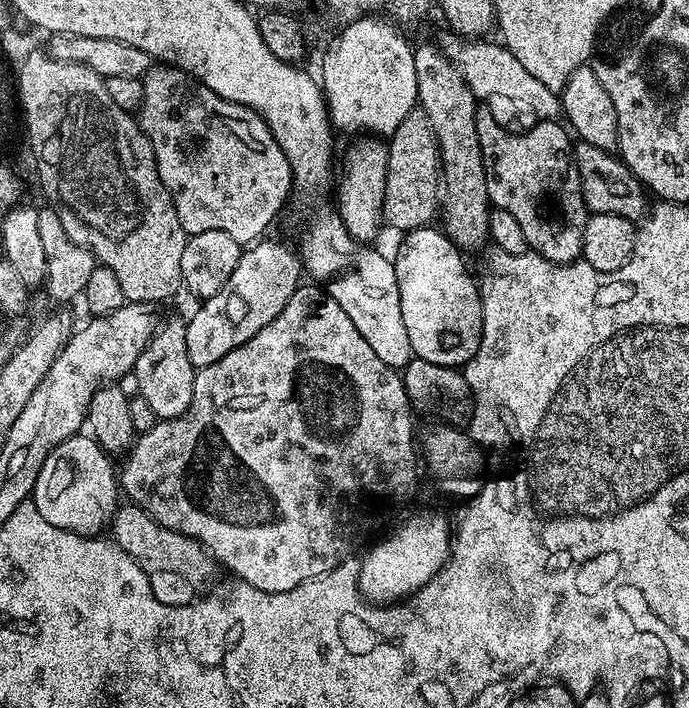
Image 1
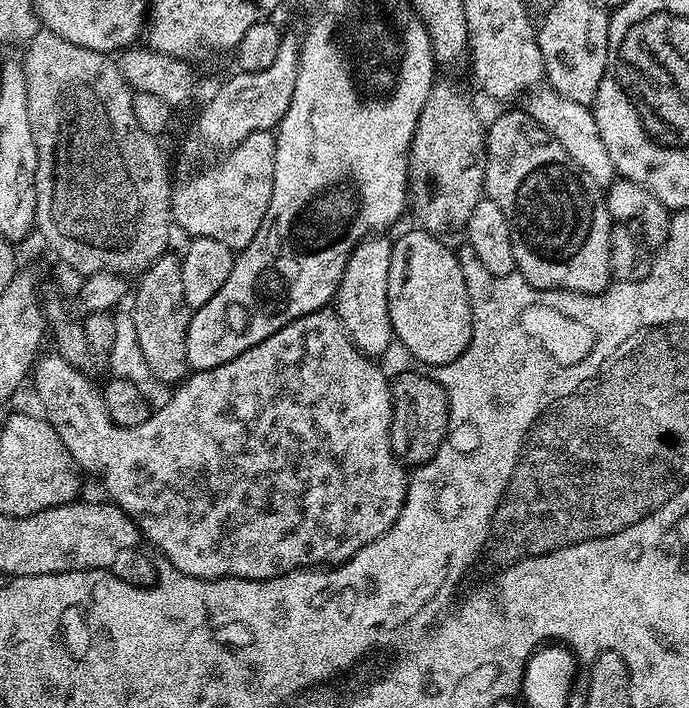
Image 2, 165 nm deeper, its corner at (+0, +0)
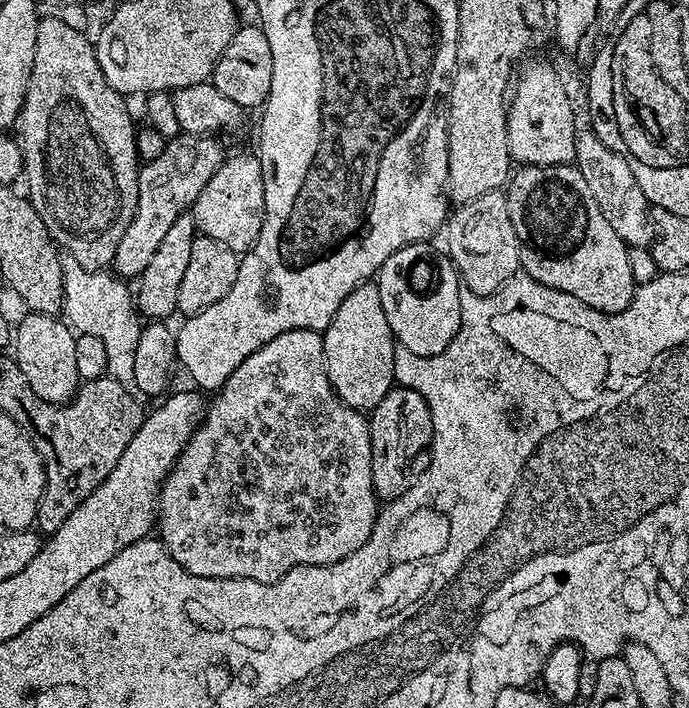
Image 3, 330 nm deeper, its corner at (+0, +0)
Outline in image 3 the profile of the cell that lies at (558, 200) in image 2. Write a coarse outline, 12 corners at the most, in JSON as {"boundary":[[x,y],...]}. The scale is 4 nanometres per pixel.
{"boundary":[[572,164],[506,185],[520,266],[599,312],[630,306],[629,247]]}

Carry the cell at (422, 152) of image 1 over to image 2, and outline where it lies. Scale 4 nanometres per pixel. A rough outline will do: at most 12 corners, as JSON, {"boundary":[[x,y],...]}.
{"boundary":[[433,83],[408,167],[432,183],[419,227],[467,229],[485,195],[486,124]]}

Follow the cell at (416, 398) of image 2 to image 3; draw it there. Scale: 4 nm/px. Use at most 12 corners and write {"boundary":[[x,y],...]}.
{"boundary":[[393,386],[373,408],[372,487],[381,501],[412,485],[432,442],[426,398]]}

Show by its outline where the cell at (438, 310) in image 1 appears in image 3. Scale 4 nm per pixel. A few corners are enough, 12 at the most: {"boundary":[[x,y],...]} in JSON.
{"boundary":[[428,242],[374,280],[397,345],[442,354],[460,329],[461,278]]}

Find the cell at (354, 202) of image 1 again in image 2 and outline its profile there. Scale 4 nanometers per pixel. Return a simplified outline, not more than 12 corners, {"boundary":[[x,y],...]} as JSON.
{"boundary":[[373,234],[346,262],[336,317],[352,345],[394,344],[388,309],[393,241]]}

